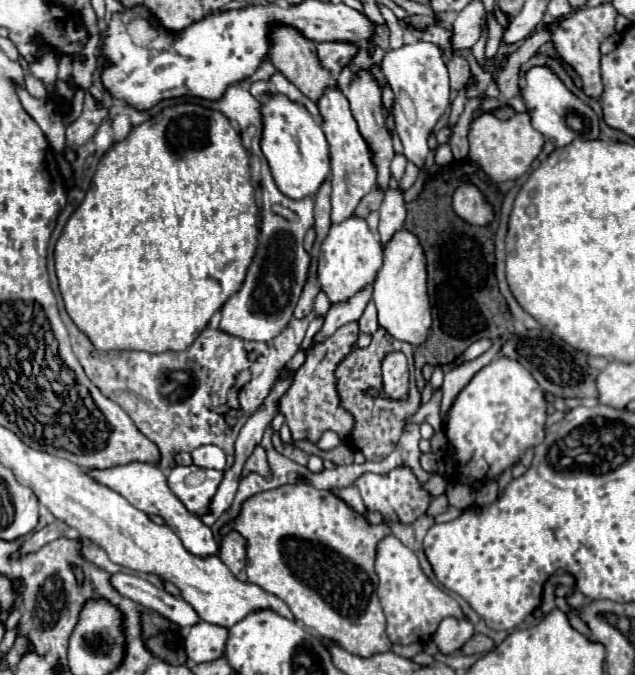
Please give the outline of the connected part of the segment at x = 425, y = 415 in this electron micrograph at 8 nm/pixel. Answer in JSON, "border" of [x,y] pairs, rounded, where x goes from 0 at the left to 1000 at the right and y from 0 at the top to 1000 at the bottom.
{"border":[[[687,579],[683,585],[680,585],[680,591],[671,597],[671,600],[665,600],[652,615],[646,615],[646,618],[639,618],[639,627],[677,627],[680,633],[683,633],[683,639],[696,639],[696,621],[693,621],[693,588],[696,588],[696,582],[693,579]]]}

